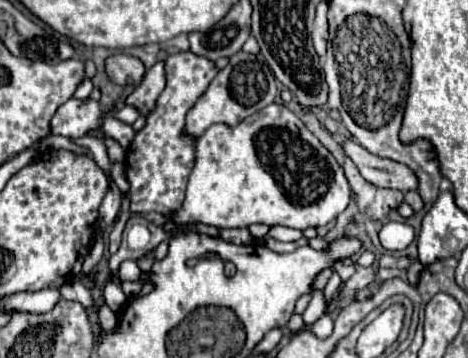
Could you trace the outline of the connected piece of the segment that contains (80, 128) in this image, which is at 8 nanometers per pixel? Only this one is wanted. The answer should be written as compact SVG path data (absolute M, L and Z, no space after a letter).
M69 99L53 115L51 133L77 139L89 135L91 131L97 131L101 123L103 123L103 115L97 101Z

